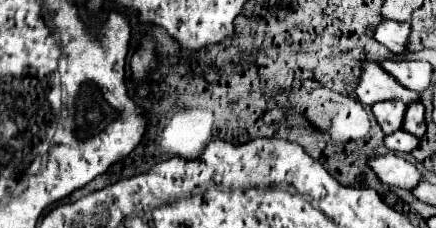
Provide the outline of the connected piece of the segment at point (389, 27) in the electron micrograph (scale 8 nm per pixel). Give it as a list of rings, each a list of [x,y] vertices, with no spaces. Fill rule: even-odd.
[[[385,20],[375,30],[375,40],[379,40],[383,46],[387,46],[393,54],[407,52],[409,36],[411,36],[411,24],[409,22]]]

